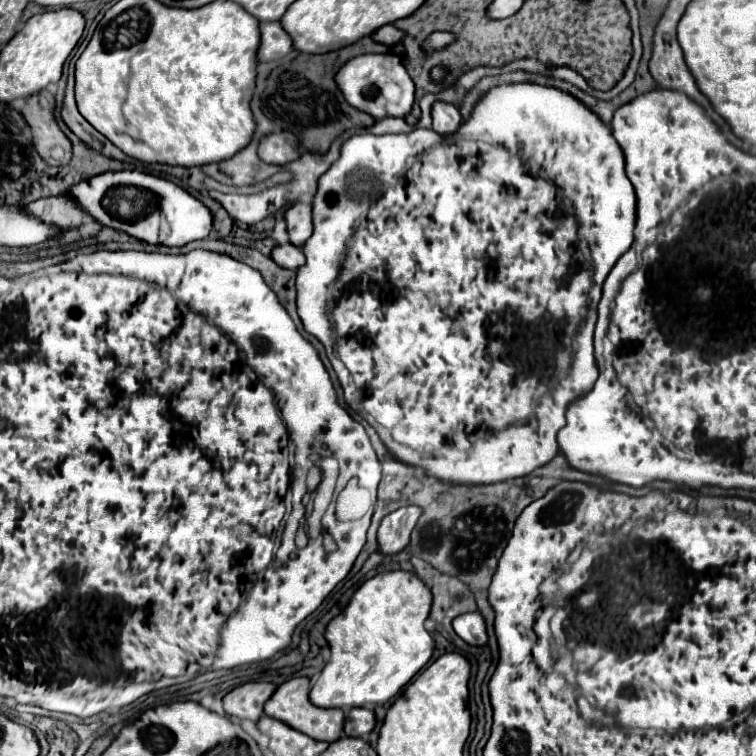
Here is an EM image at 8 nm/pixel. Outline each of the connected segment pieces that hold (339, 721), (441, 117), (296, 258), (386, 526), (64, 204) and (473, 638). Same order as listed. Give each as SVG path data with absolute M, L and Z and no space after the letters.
M292 678L278 686L278 690L272 694L268 704L264 706L264 712L298 732L304 732L306 736L312 736L314 740L324 740L324 742L334 742L342 736L342 726L344 726L344 712L338 708L316 708L308 700L310 692L310 680L308 678Z
M436 102L432 106L432 128L438 132L438 134L450 134L450 132L456 132L458 126L460 126L460 112L454 104L448 104L448 102Z
M278 244L278 246L274 246L270 256L272 256L272 260L276 260L276 264L280 264L284 268L290 268L290 270L296 270L296 268L300 268L304 264L302 250L292 246L292 244L282 244L282 246Z
M404 506L388 514L378 528L378 552L380 554L398 554L410 542L410 532L416 526L420 508Z
M68 196L40 198L32 204L24 204L24 208L32 208L32 216L40 216L40 220L64 224L64 228L72 228L72 224L82 224L86 220L86 212L80 210L78 202Z
M478 612L456 616L456 620L452 622L452 626L454 626L454 632L464 642L468 642L472 646L484 646L488 642L486 624L484 624L484 618Z

